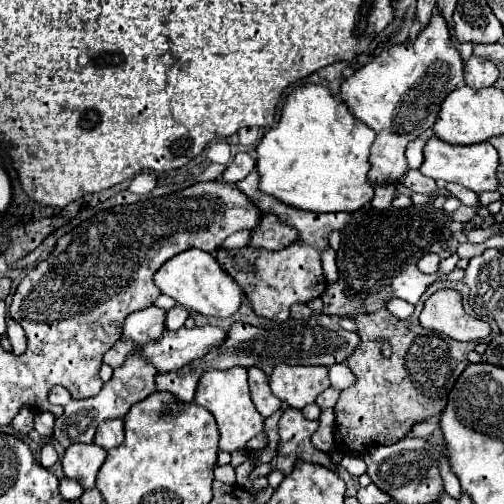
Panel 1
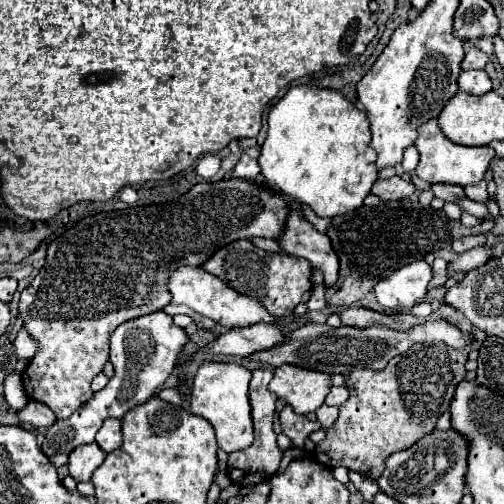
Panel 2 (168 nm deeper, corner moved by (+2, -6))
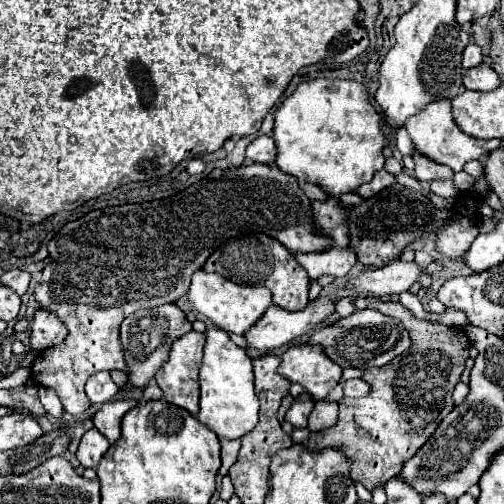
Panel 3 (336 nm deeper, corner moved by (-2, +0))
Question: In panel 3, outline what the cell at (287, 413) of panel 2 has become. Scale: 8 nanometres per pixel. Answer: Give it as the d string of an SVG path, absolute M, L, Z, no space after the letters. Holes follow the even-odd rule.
M302 393L302 395L298 395L298 397L294 399L292 407L288 409L288 413L286 413L286 421L292 423L294 427L304 429L304 427L306 427L306 419L308 419L308 415L312 413L312 409L314 409L314 401L312 401L312 397L310 397L308 393Z

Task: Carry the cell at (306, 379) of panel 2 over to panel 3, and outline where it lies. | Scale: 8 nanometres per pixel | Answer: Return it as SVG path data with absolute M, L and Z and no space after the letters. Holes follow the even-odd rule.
M292 345L278 367L278 373L290 383L302 385L314 401L326 395L340 383L342 367L330 361L318 345Z

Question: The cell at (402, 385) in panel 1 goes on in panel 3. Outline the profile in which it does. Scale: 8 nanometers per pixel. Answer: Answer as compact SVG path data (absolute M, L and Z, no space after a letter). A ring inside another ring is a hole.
M356 297L354 309L378 309L384 315L398 317L402 325L408 329L412 337L412 347L398 359L390 361L388 365L380 369L366 369L362 373L362 379L370 385L370 393L360 399L340 399L340 415L334 427L318 433L310 433L308 449L310 451L322 451L322 449L340 449L350 459L350 475L354 481L360 481L368 491L372 491L376 485L386 483L388 479L396 477L404 465L424 443L426 439L436 431L440 421L454 409L452 403L452 391L456 381L460 381L460 375L464 371L464 363L468 359L470 339L462 329L454 329L448 325L432 323L426 319L414 317L412 311L408 311L402 303L382 303L372 297Z

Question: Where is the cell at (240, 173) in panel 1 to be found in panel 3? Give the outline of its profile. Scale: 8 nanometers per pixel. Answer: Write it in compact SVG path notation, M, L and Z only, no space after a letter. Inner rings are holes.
M270 135L256 137L246 149L246 159L254 161L254 163L274 165L274 155L276 155L276 145L274 145L274 139Z

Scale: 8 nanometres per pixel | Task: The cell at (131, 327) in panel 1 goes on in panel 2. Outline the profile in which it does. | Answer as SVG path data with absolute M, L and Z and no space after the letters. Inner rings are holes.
M164 311L136 317L132 321L118 325L110 337L110 361L116 371L114 377L108 381L108 385L102 391L94 393L90 401L86 401L80 409L76 409L76 413L72 413L68 419L56 421L46 431L44 435L46 443L42 443L42 453L52 457L56 453L70 453L80 445L92 443L104 419L108 417L122 419L130 409L154 397L156 389L160 389L160 385L174 371L176 357L186 341L188 341L186 331L176 327L172 317L166 315Z

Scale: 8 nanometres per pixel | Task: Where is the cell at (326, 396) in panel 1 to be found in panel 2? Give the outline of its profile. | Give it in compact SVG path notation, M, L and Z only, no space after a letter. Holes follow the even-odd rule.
M332 387L330 393L328 393L328 397L326 397L326 405L340 407L346 399L348 399L348 389L346 387Z

